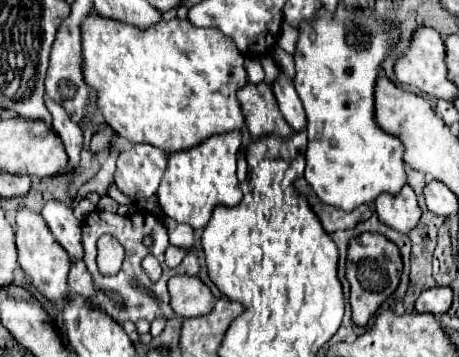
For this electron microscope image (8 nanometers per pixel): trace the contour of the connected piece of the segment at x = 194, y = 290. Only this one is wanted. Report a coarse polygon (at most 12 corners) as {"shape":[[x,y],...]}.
{"shape":[[200,277],[168,281],[180,317],[208,315],[214,295]]}

